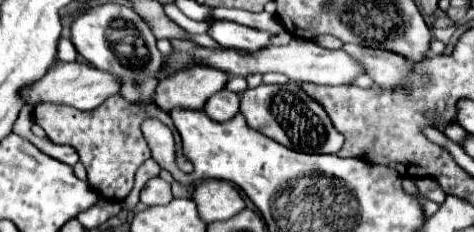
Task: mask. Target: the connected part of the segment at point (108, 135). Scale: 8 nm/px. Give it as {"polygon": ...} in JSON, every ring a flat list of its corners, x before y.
{"polygon":[[113,95,92,111,80,111,80,109,58,107,58,105,38,105,34,109,34,123,38,123,46,131,48,139,58,145,74,147,78,151,80,163,88,171,88,181,92,183,92,187,98,189,106,199,116,199,116,201,126,199,126,195,132,191,136,169,146,159,150,159,150,147,140,129,142,121,146,119,158,119,172,129,174,139,176,139,178,165,184,169,184,173,192,173,194,165,182,153,180,133,174,127,170,115,164,113,160,107,128,105,120,95]]}

